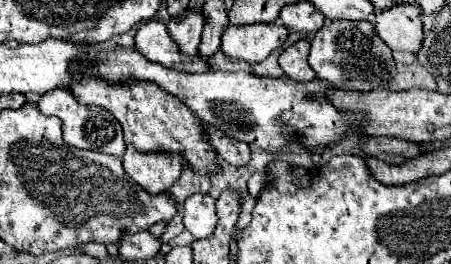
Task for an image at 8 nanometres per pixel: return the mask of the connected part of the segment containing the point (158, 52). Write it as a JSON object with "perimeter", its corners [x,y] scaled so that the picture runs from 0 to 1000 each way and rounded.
{"perimeter":[[[333,76],[302,114],[297,182],[319,220],[328,220],[364,258],[381,258],[381,265],[399,265],[399,273],[457,273],[466,258],[452,227],[443,227],[443,212],[421,220],[421,212],[399,205],[395,174],[373,136],[368,98],[350,76]]]}

